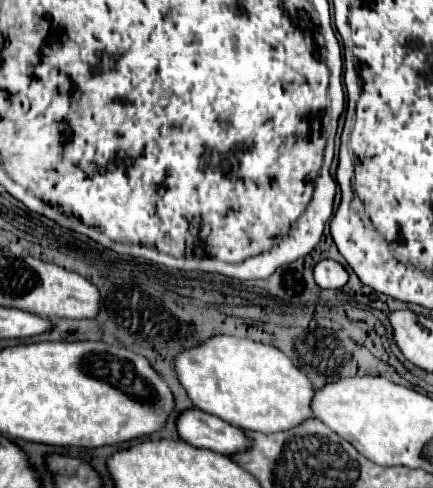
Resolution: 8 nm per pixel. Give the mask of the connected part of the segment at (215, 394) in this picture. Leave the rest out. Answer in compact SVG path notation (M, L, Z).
M213 336L205 344L181 352L175 358L175 368L195 408L239 428L273 434L315 418L311 412L315 386L309 376L275 346L249 338Z

